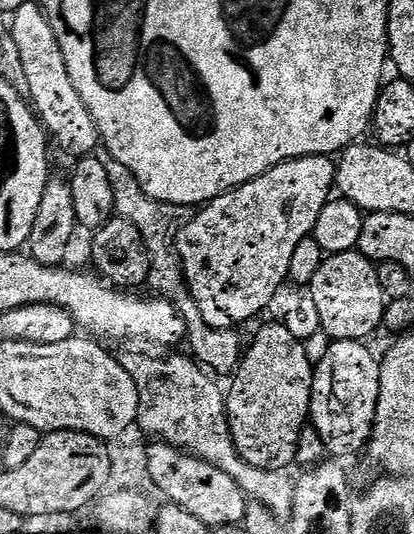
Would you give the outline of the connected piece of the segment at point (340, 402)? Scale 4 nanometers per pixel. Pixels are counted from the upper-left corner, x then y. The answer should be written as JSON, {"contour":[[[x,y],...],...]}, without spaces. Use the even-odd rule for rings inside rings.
{"contour":[[[331,340],[328,348],[324,350],[323,357],[318,357],[314,365],[315,377],[311,391],[310,423],[315,426],[318,434],[324,440],[328,453],[335,458],[351,456],[354,452],[362,453],[366,449],[371,431],[375,425],[377,402],[381,390],[381,374],[379,373],[380,361],[361,340]]]}

